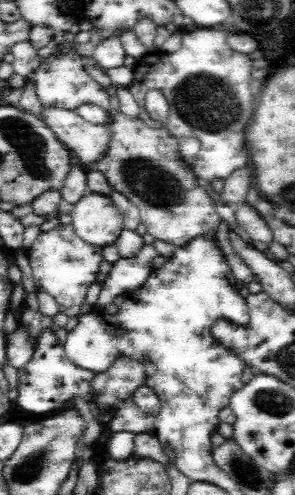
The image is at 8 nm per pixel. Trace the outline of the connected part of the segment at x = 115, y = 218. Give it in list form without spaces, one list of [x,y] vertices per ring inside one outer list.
[[[104,194],[84,196],[74,204],[70,216],[76,234],[92,246],[112,246],[124,230],[124,214]]]

